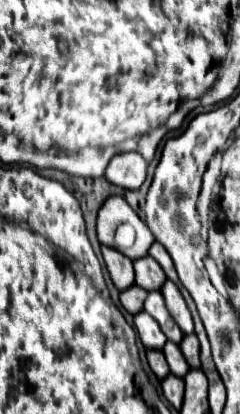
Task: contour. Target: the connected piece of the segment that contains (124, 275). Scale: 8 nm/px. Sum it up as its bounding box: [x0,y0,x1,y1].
[102,247,134,291]

